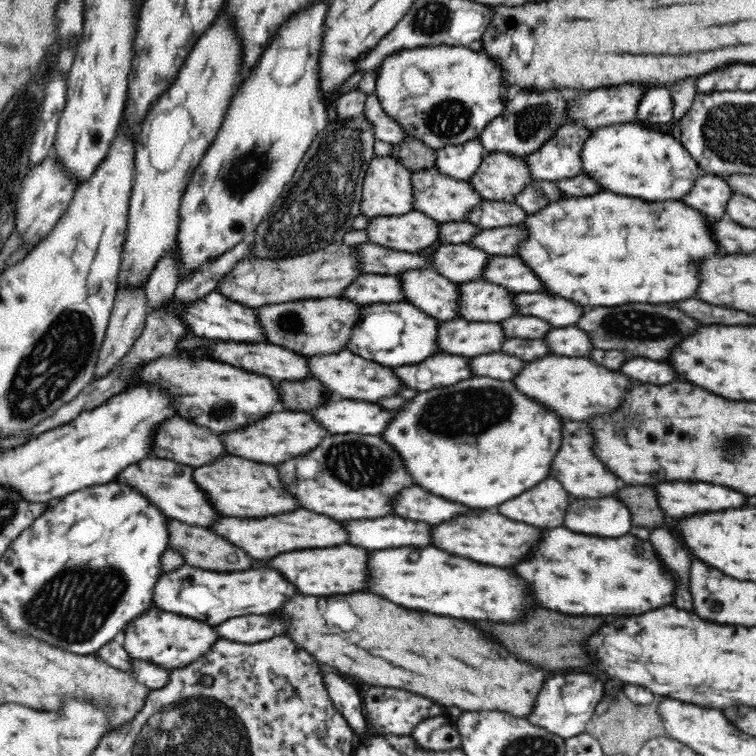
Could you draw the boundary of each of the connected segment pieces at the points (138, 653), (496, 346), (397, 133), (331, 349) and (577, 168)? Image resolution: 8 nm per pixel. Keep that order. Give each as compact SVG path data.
M152 608L152 612L138 616L124 630L124 650L132 658L136 658L140 662L150 662L150 664L160 666L168 672L178 670L178 668L186 668L192 662L196 662L198 658L206 656L218 640L222 640L222 638L214 630L214 626L200 622L196 618L182 616L182 614L164 612L160 608Z
M450 320L438 326L438 348L440 352L450 352L454 356L476 358L482 354L502 352L508 340L504 328L498 322L470 322L470 320Z
M370 94L368 100L366 100L366 110L364 110L364 116L368 116L368 120L372 122L374 126L374 136L376 140L382 140L382 142L388 142L392 146L396 144L402 144L406 138L410 138L410 134L404 132L404 128L384 112L382 104L380 104L380 98L376 94Z
M324 298L324 300L296 300L272 306L260 306L258 316L264 326L264 334L270 344L284 346L302 356L330 356L340 350L348 350L354 328L360 326L360 310L364 306L346 298Z
M568 122L556 134L526 158L532 178L536 180L568 180L584 174L582 148L594 132L582 122Z

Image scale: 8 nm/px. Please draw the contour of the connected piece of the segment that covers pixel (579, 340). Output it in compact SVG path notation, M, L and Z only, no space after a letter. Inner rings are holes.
M576 326L568 328L554 328L544 336L544 342L548 342L550 352L554 356L572 356L572 358L590 358L596 350L588 332L580 330Z

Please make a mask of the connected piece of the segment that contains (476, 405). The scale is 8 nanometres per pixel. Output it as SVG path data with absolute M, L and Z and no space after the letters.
M474 376L474 378L458 382L454 386L444 386L444 388L438 388L438 390L420 392L420 396L410 400L410 404L404 410L396 410L396 418L386 428L386 436L384 438L388 440L388 444L392 444L406 458L412 476L416 478L416 482L422 488L426 488L426 490L430 490L430 492L434 492L438 496L444 496L444 498L448 498L452 502L460 502L460 504L466 504L466 506L472 506L472 508L490 508L490 506L498 506L498 504L510 500L512 496L520 496L522 492L526 492L526 490L534 488L536 484L540 484L542 480L546 480L546 476L552 478L550 476L552 464L556 462L556 454L560 454L560 448L564 444L564 420L556 412L548 410L544 404L536 402L534 398L530 398L522 390L518 390L514 382Z

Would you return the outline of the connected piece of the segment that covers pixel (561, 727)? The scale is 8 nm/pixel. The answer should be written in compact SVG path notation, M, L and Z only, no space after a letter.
M552 674L544 690L540 692L540 698L536 702L534 714L528 718L530 724L546 728L552 734L558 734L562 738L576 738L586 732L586 724L594 718L596 706L606 698L606 682L602 682L598 676L592 674Z

